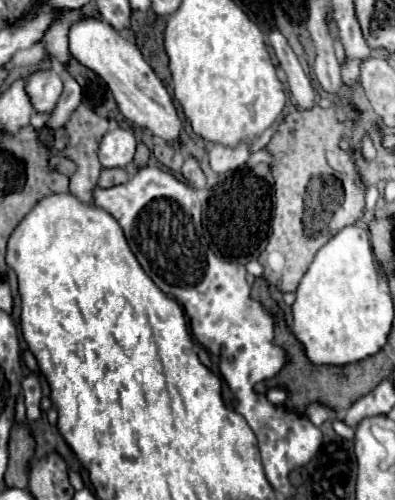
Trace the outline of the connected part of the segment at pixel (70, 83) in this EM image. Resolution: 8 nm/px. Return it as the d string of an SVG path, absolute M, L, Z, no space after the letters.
M62 71L60 77L62 77L62 81L64 81L64 91L62 91L62 95L60 95L60 99L58 99L58 103L56 103L50 119L48 119L48 123L46 123L46 127L52 129L52 131L60 129L60 127L70 119L72 111L74 111L74 109L80 105L80 101L82 101L82 89L80 89L80 85L76 83L76 79L74 79L70 73L66 73L66 71Z

